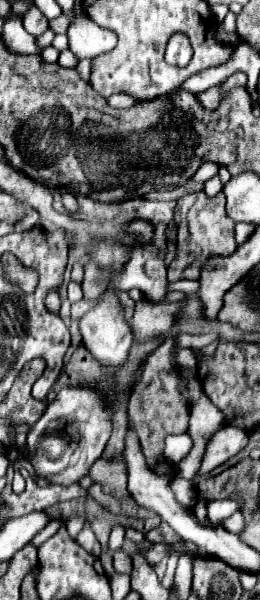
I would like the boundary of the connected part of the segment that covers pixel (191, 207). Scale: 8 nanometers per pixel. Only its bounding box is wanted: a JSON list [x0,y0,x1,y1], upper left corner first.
[168,192,236,282]

